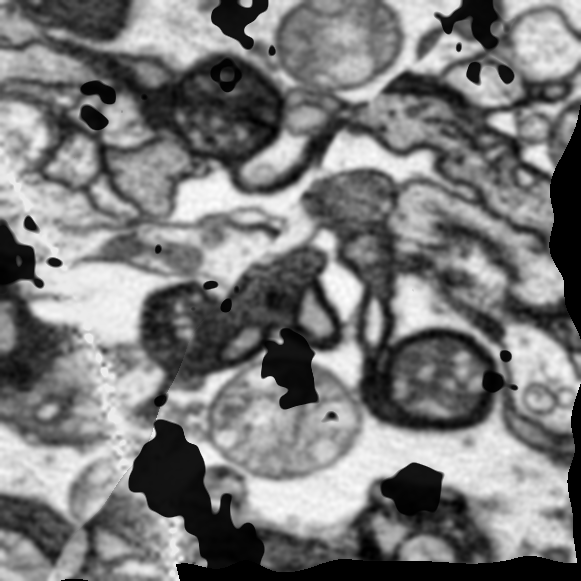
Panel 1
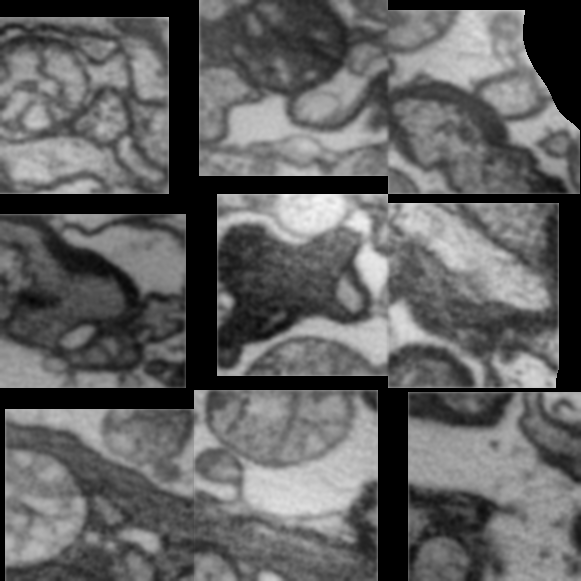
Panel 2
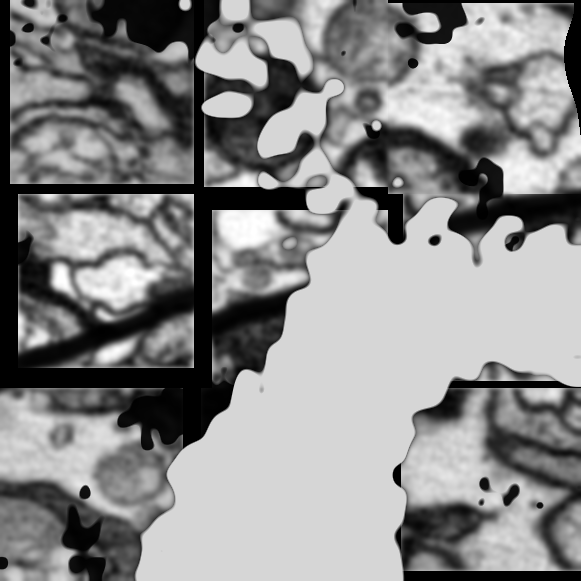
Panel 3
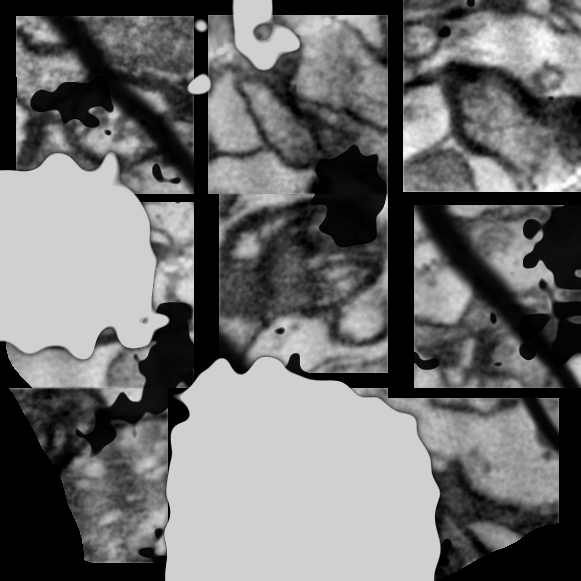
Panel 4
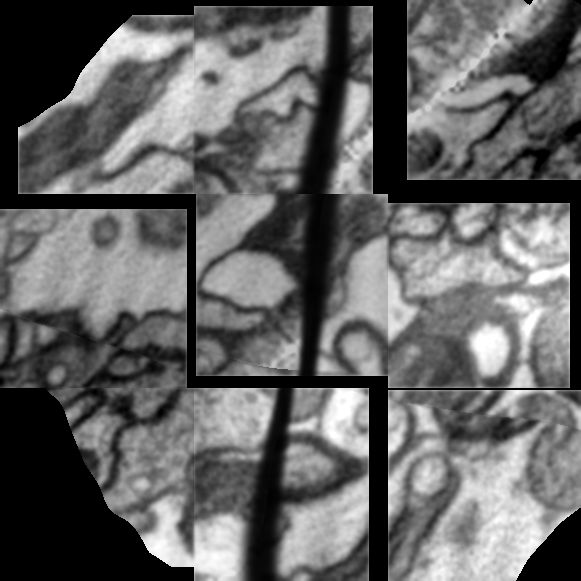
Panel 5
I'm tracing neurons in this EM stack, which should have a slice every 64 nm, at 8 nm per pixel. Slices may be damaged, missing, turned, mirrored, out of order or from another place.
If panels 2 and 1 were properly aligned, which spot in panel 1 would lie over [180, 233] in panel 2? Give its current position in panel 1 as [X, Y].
[140, 273]

